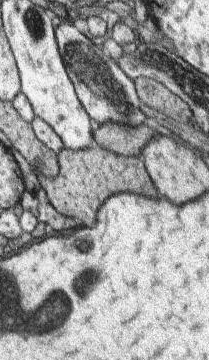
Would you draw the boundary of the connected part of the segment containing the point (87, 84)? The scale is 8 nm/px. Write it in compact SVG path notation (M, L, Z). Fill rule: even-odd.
M72 17L64 20L55 28L55 35L62 62L66 66L68 76L72 79L78 100L91 120L95 124L128 123L130 112L134 109L140 111L143 103L138 98L135 82L126 76L101 45L94 44L92 40L76 29Z

